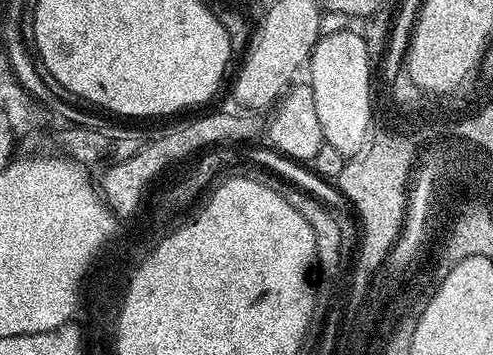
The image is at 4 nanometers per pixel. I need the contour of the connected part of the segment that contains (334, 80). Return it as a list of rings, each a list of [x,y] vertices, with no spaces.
[[[356,30],[322,34],[313,47],[312,67],[311,86],[324,142],[346,157],[353,156],[367,138],[367,123],[372,115],[372,101],[369,98],[371,66],[363,35]]]

